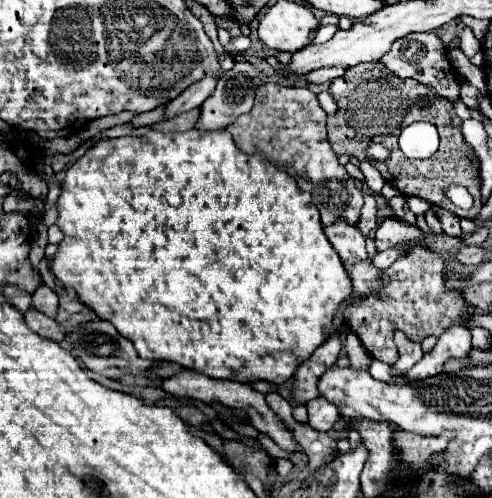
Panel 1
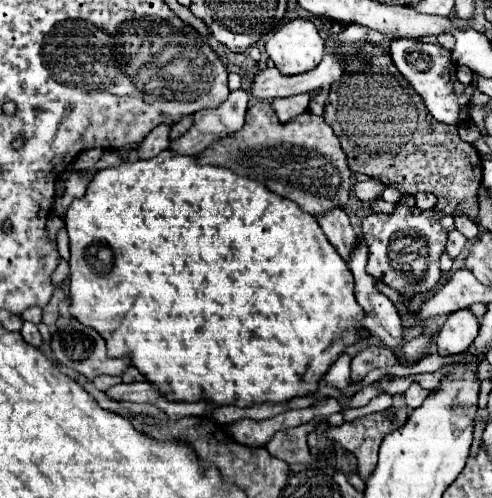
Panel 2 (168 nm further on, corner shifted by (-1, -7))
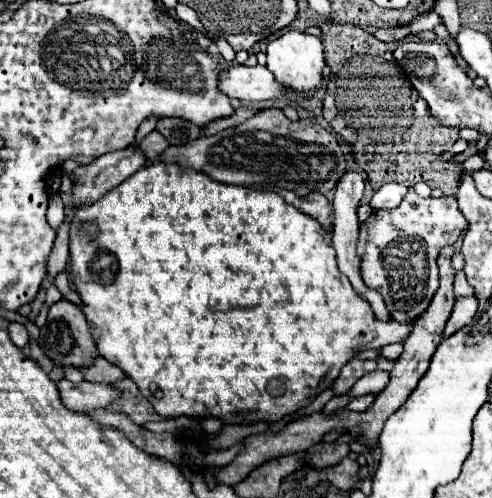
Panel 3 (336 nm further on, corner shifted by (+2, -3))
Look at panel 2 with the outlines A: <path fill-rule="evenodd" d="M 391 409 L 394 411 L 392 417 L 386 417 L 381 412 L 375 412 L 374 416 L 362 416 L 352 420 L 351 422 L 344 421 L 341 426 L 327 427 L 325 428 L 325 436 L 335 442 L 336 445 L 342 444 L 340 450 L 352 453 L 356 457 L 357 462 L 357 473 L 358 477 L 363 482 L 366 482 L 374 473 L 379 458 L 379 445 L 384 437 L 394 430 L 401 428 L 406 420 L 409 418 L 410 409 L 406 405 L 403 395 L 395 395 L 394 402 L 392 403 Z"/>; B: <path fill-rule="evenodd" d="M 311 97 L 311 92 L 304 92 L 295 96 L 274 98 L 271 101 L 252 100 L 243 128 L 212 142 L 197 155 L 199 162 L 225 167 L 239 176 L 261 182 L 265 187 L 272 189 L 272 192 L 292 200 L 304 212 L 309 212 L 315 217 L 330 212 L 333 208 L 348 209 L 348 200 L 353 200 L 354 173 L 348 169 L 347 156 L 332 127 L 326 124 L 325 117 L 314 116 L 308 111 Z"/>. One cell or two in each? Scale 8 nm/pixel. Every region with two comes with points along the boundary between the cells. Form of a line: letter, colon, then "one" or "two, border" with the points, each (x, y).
A: one
B: two, border (271, 101), (271, 107), (282, 121), (291, 118), (301, 111), (307, 111)

